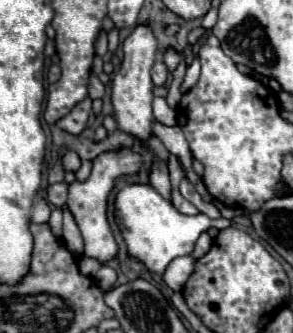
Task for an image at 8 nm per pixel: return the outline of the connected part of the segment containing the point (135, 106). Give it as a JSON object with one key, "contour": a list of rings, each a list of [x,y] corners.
{"contour":[[[135,25],[131,35],[123,41],[123,63],[113,77],[113,107],[115,107],[115,121],[121,131],[129,131],[139,139],[147,139],[151,135],[151,101],[153,101],[153,81],[151,81],[151,67],[157,59],[157,39],[147,25]]]}

